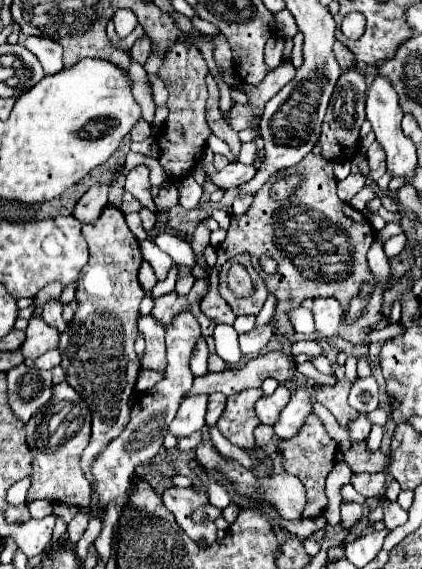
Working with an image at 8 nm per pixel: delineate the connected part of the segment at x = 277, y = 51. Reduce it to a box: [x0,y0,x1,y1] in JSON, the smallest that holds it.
[265,36,284,70]

